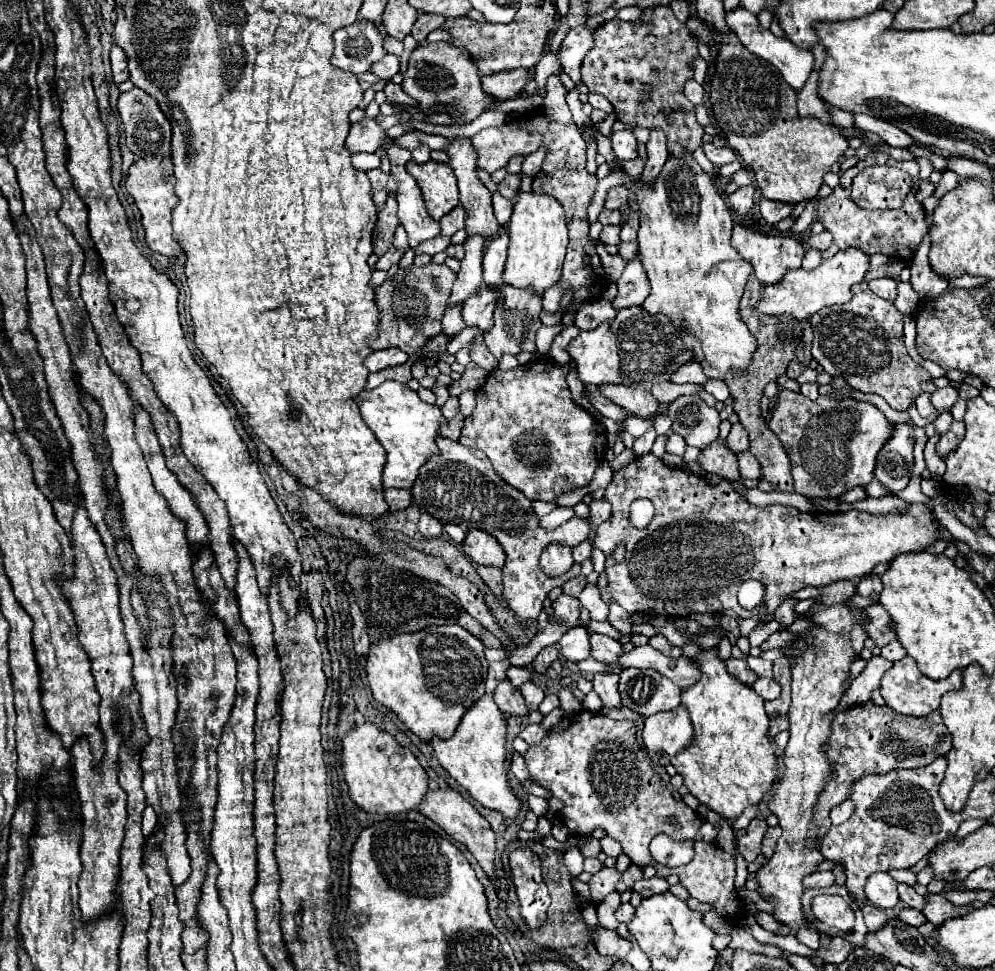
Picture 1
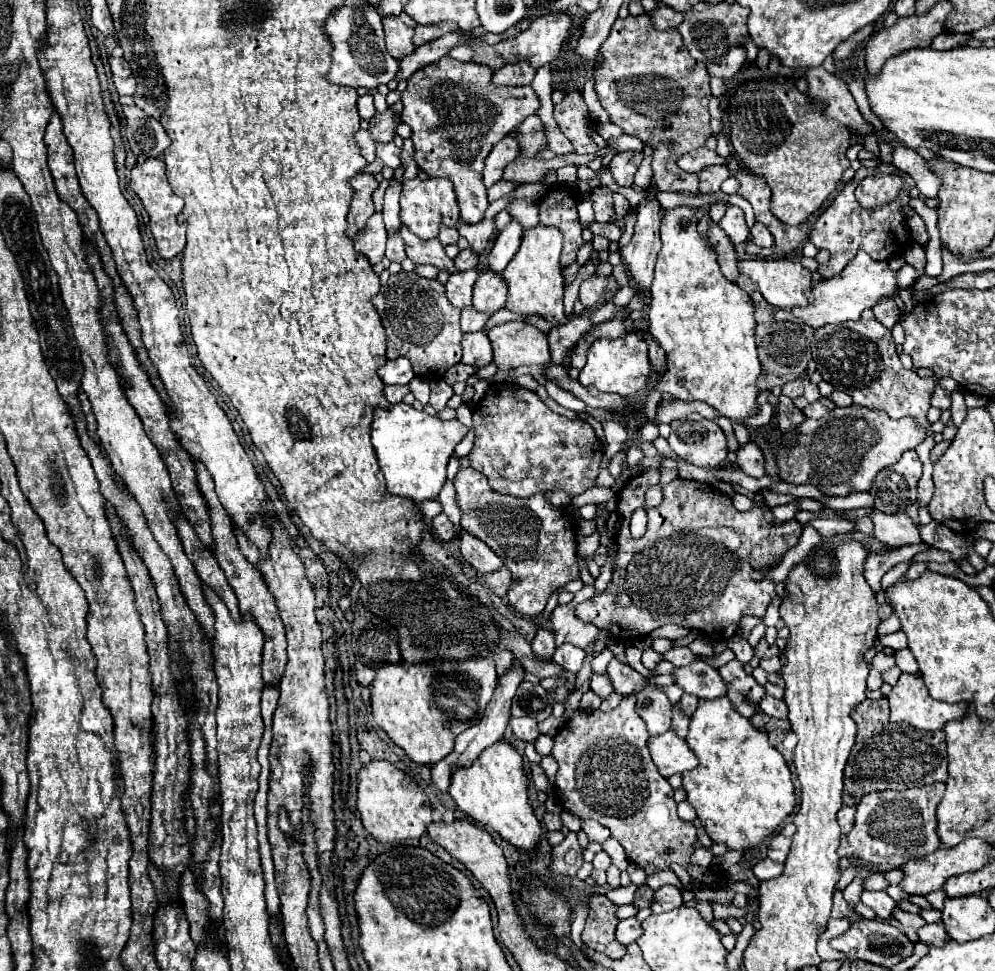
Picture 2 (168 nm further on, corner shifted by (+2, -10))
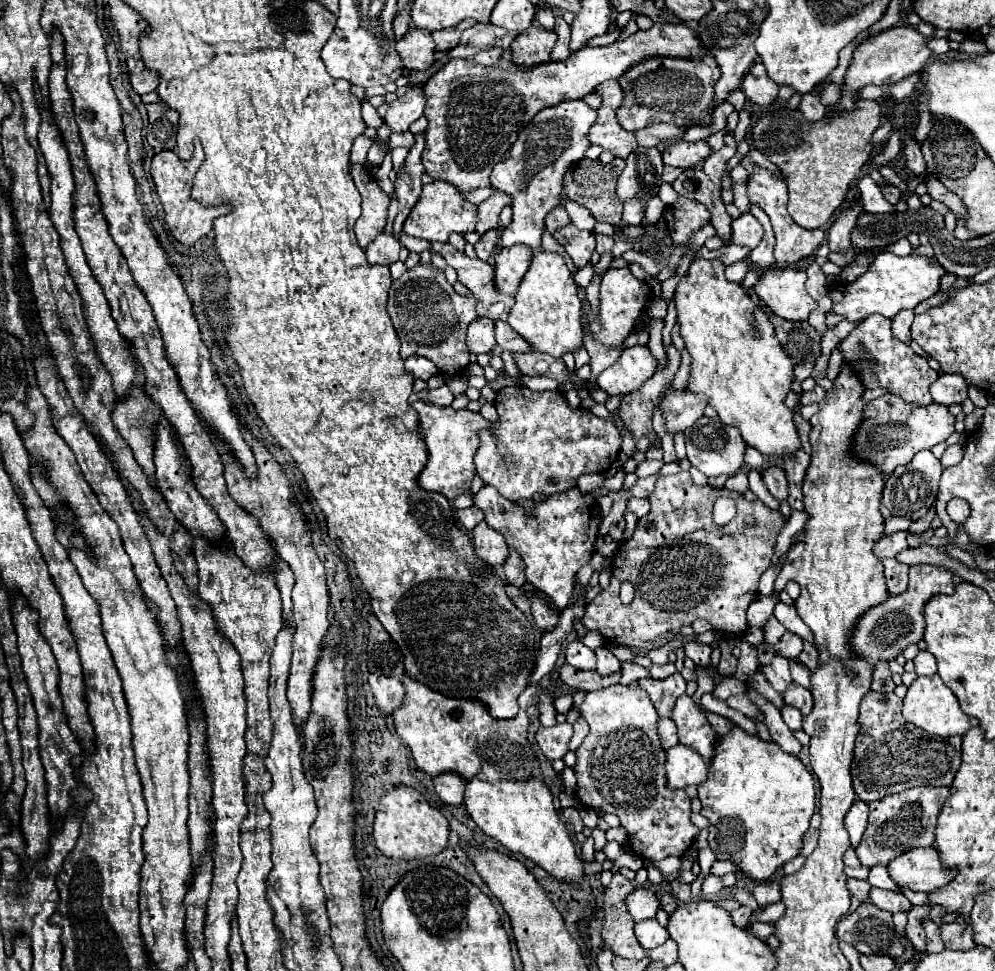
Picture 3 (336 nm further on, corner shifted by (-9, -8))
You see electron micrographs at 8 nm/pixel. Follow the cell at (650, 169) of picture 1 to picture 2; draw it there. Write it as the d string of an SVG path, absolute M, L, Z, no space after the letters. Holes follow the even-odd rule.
M643 200L639 206L637 224L631 242L621 250L623 262L641 290L649 290L653 280L653 266L661 248L659 238L659 214L661 206L657 200Z

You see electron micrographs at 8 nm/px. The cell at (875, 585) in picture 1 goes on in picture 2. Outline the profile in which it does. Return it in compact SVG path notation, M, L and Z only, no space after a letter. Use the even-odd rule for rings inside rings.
M911 544L911 546L899 546L899 548L891 548L891 550L883 550L883 552L871 552L865 560L865 578L869 582L869 586L873 588L873 592L881 590L881 578L899 562L911 560L915 554L927 550L927 544Z

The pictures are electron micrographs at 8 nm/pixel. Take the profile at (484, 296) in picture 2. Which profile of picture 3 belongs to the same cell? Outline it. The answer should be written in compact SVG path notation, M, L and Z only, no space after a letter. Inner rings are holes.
M526 246L502 248L502 252L494 258L494 286L500 294L514 296L520 286L522 276L526 274L532 260L532 250Z

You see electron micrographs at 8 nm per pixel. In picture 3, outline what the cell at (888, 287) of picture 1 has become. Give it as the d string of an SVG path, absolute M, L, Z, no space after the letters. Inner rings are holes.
M904 310L904 312L898 312L894 318L892 318L892 332L898 340L902 342L910 342L910 324L914 320L914 310Z

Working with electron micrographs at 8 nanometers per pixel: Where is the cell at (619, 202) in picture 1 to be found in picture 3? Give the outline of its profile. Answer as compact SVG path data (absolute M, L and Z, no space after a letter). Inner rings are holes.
M588 158L572 164L572 168L568 168L564 176L564 188L568 198L584 204L598 222L618 226L622 222L622 202L616 200L616 176L620 176L620 172L624 170L624 164L626 162L622 158L614 158L606 166L602 166L598 160L588 160Z

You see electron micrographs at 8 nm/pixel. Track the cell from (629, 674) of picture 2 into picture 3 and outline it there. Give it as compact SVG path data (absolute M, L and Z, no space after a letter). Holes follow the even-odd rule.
M680 672L664 678L664 680L654 680L654 678L638 680L638 686L644 688L650 694L650 698L652 698L652 702L654 702L660 716L670 716L672 704L680 696L680 684L682 684L682 694L684 694L686 680L682 678Z

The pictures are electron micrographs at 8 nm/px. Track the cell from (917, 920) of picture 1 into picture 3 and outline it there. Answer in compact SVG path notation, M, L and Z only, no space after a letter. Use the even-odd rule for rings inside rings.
M950 922L950 924L942 924L940 926L940 936L944 940L944 946L948 950L970 950L974 948L974 940L972 940L972 928L970 924L958 924L958 922Z

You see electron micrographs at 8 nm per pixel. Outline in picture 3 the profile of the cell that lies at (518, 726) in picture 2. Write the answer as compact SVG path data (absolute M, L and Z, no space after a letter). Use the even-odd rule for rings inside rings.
M556 724L552 728L540 726L536 730L536 742L546 758L562 758L568 752L568 742L572 738L572 724Z

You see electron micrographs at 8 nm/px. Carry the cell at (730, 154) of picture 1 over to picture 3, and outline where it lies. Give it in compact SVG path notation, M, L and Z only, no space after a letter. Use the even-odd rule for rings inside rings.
M706 140L700 142L676 142L670 144L664 152L662 158L666 164L676 166L676 168L692 168L706 160L712 154L712 148Z

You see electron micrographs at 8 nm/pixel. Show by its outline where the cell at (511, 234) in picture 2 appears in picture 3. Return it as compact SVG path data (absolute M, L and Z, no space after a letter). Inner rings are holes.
M564 100L558 106L544 108L524 126L518 140L508 152L508 160L496 164L490 182L496 190L508 192L512 196L514 210L510 226L506 226L500 234L504 248L510 248L514 244L524 244L534 252L540 248L544 218L548 210L554 208L560 200L566 168L584 158L584 152L590 146L588 130L594 120L596 112L582 100Z

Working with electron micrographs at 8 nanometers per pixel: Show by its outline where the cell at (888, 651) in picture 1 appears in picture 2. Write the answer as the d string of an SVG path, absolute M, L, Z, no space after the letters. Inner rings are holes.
M905 648L905 650L899 650L895 652L895 658L897 658L897 666L907 672L907 674L919 674L919 664L915 660L915 656Z

